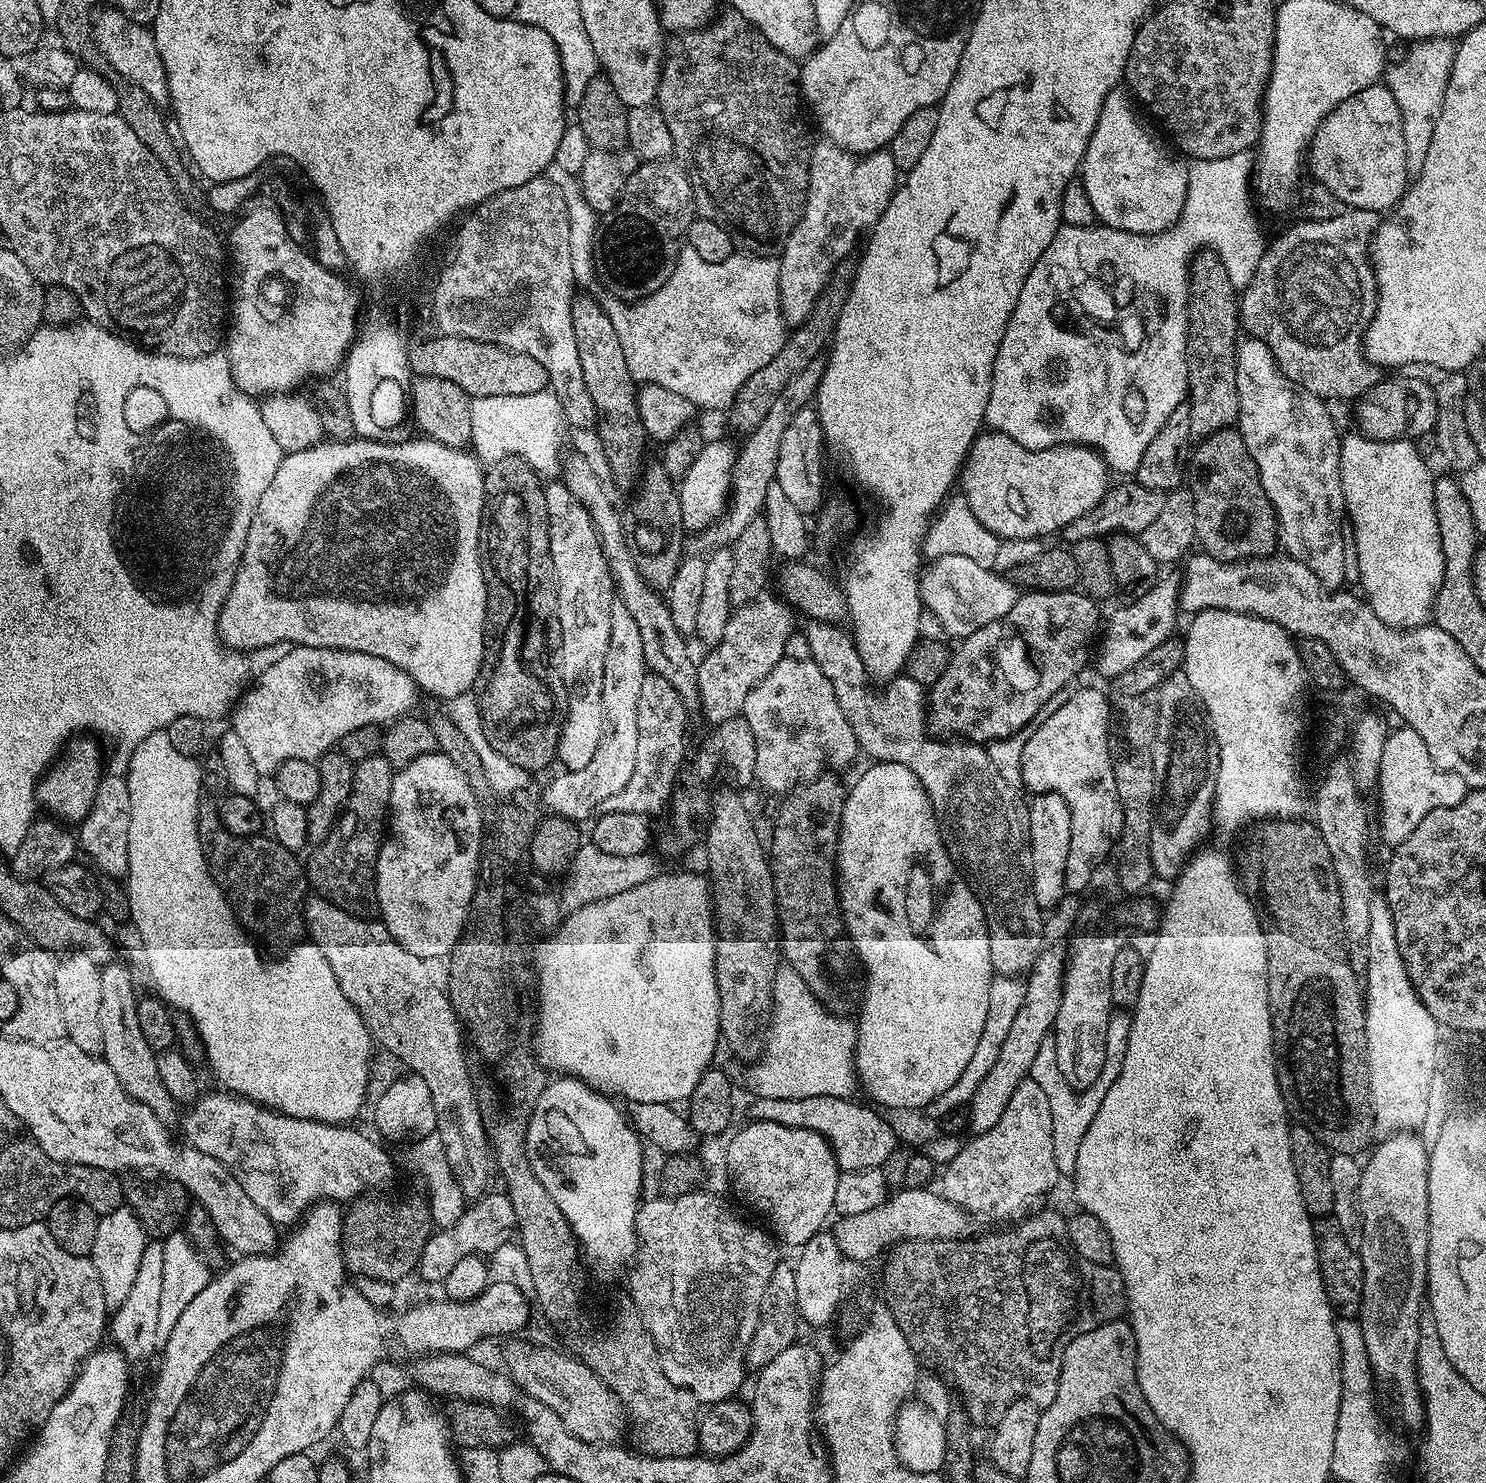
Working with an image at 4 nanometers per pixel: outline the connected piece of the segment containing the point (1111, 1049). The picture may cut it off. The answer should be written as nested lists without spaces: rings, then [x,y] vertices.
[[[1113,1011],[1108,1023],[1108,1041],[1106,1042],[1106,1062],[1099,1079],[1091,1088],[1077,1090],[1066,1082],[1062,1076],[1044,1076],[1044,1078],[1031,1078],[1042,1086],[1046,1099],[1050,1101],[1050,1114],[1054,1122],[1054,1162],[1058,1166],[1061,1177],[1071,1177],[1076,1170],[1078,1162],[1078,1146],[1082,1146],[1082,1138],[1086,1138],[1086,1130],[1090,1130],[1090,1122],[1094,1122],[1094,1114],[1098,1114],[1098,1106],[1102,1098],[1106,1098],[1106,1090],[1118,1078],[1122,1070],[1122,1062],[1126,1058],[1126,1046],[1130,1042],[1130,1026],[1132,1017],[1127,1011]]]

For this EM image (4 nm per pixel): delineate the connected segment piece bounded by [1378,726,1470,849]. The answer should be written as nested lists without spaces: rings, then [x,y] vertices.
[[[1407,726],[1393,727],[1386,738],[1386,746],[1382,746],[1382,766],[1380,767],[1380,836],[1394,849],[1406,838],[1410,838],[1410,830],[1430,814],[1430,810],[1438,810],[1447,804],[1457,804],[1466,798],[1470,790],[1466,781],[1458,778],[1458,774],[1447,772],[1438,767],[1430,758],[1430,750],[1426,750],[1426,742],[1418,738],[1418,730]]]

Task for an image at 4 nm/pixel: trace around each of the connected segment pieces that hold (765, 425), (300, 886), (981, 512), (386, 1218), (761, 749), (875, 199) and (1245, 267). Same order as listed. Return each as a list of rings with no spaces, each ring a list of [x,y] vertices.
[[[823,359],[810,362],[810,366],[806,366],[806,370],[802,370],[802,374],[797,374],[788,383],[786,390],[778,394],[774,406],[770,406],[770,414],[766,414],[766,418],[758,422],[756,429],[743,437],[744,446],[739,447],[736,465],[732,471],[732,491],[728,498],[727,509],[715,527],[699,533],[698,540],[704,550],[715,550],[721,546],[732,545],[738,538],[738,534],[742,534],[742,530],[746,530],[746,526],[763,513],[766,490],[770,490],[770,486],[776,479],[778,450],[782,450],[782,438],[791,426],[792,419],[798,414],[798,410],[807,408],[813,403],[823,373]]]
[[[201,799],[200,813],[198,814],[198,838],[202,854],[208,863],[208,871],[213,880],[219,884],[224,895],[235,913],[235,918],[253,937],[261,936],[264,940],[273,940],[276,944],[295,945],[305,935],[304,901],[310,892],[310,885],[306,875],[305,865],[297,853],[286,850],[271,835],[239,836],[230,834],[226,826],[222,826],[220,816],[214,810],[213,801]]]
[[[981,431],[958,477],[959,491],[968,499],[974,518],[982,522],[1001,540],[1010,538],[1048,538],[1051,532],[1059,533],[1074,518],[1082,518],[1102,498],[1110,487],[1110,469],[1097,449],[1082,444],[1055,444],[1052,448],[1027,448],[1001,432]]]
[[[361,1194],[347,1205],[342,1226],[344,1266],[353,1277],[382,1278],[396,1284],[415,1273],[422,1250],[434,1231],[434,1218],[423,1195],[404,1196],[397,1204],[383,1200],[380,1194]]]
[[[785,658],[776,663],[774,670],[770,670],[770,674],[766,674],[766,678],[762,678],[762,682],[758,682],[746,696],[742,715],[750,726],[750,731],[754,733],[755,779],[760,779],[761,786],[768,792],[787,794],[805,780],[812,780],[825,770],[850,767],[858,757],[856,735],[846,714],[842,714],[842,706],[838,706],[834,686],[830,686],[826,674],[822,674],[822,670],[818,670],[818,666],[810,658]]]
[[[827,138],[821,141],[812,146],[804,213],[778,256],[780,313],[788,326],[801,324],[812,313],[838,265],[852,251],[857,251],[862,237],[876,225],[898,187],[898,169],[891,151],[857,154],[847,152]]]
[[[1247,152],[1232,154],[1229,158],[1195,160],[1189,165],[1186,202],[1182,214],[1176,223],[1176,232],[1170,234],[1168,240],[1186,240],[1186,252],[1207,250],[1216,252],[1222,258],[1222,264],[1227,268],[1232,284],[1243,289],[1249,284],[1258,268],[1258,262],[1264,253],[1266,242],[1259,232],[1260,226],[1250,200],[1252,192],[1252,177],[1254,174],[1254,158]]]

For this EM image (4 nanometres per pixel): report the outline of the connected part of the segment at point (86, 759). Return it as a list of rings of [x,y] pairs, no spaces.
[[[80,734],[64,745],[52,767],[36,786],[36,802],[45,813],[51,814],[61,822],[79,822],[88,817],[96,802],[96,792],[100,789],[102,771],[100,772],[100,748],[93,737]]]

